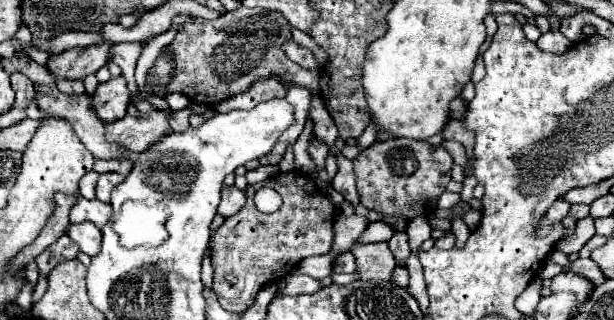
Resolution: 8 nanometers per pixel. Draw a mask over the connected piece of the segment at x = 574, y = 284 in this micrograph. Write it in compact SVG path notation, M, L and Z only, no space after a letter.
M566 272L566 274L556 274L552 278L552 292L562 292L562 290L568 290L568 292L574 292L578 296L578 304L582 304L590 290L594 288L586 278L574 274L574 272Z

